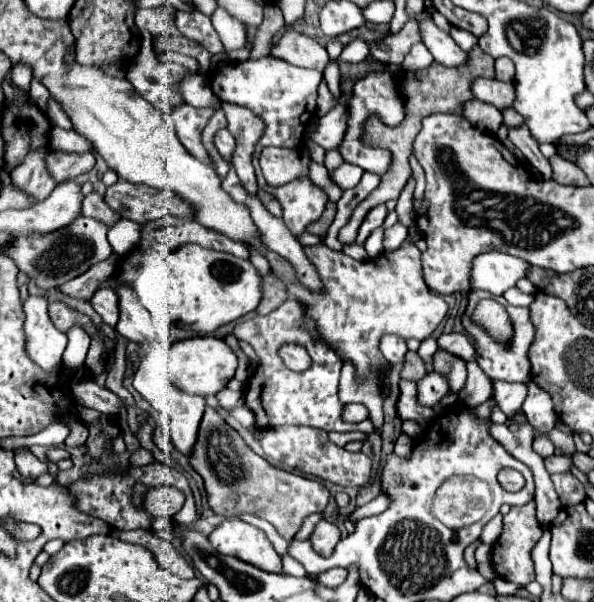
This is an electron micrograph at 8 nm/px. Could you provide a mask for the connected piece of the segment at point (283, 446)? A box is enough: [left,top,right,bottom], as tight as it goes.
[262,426,372,488]

